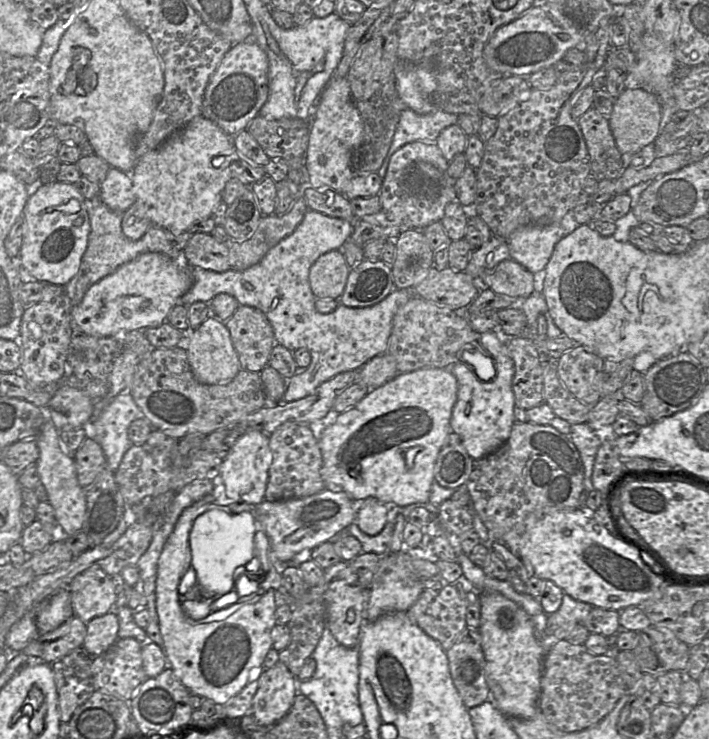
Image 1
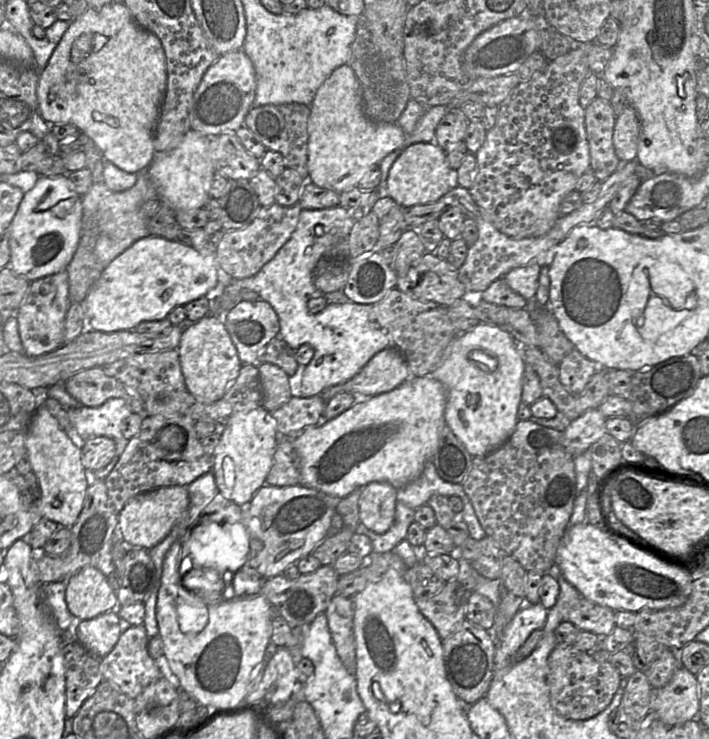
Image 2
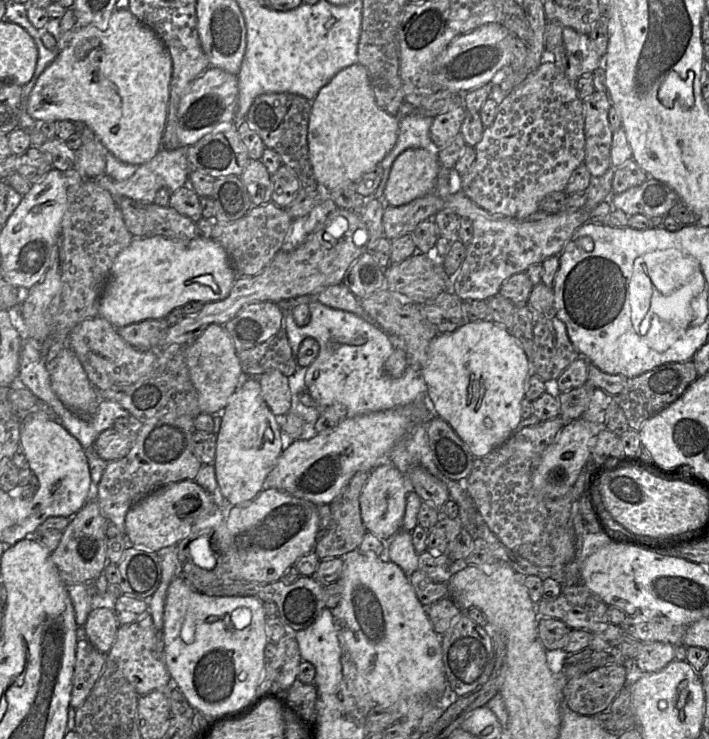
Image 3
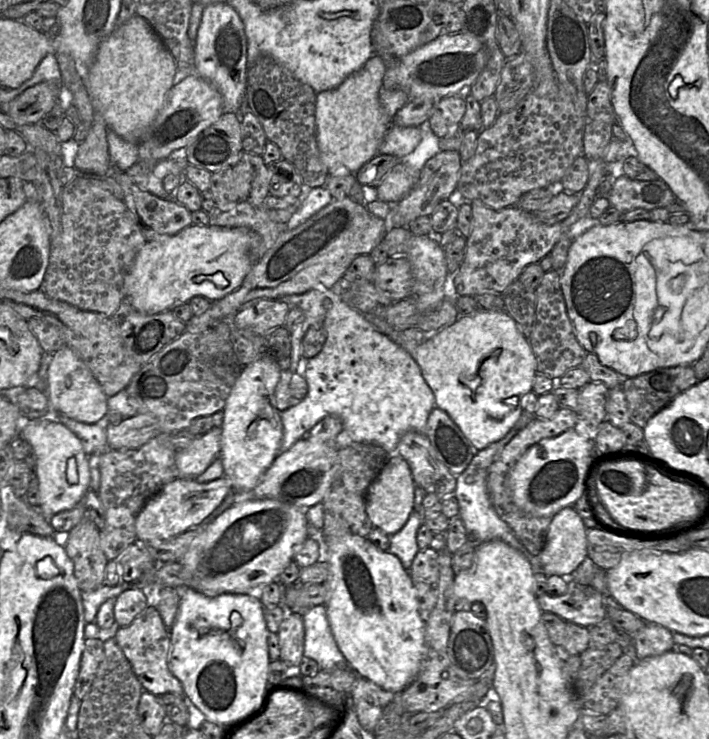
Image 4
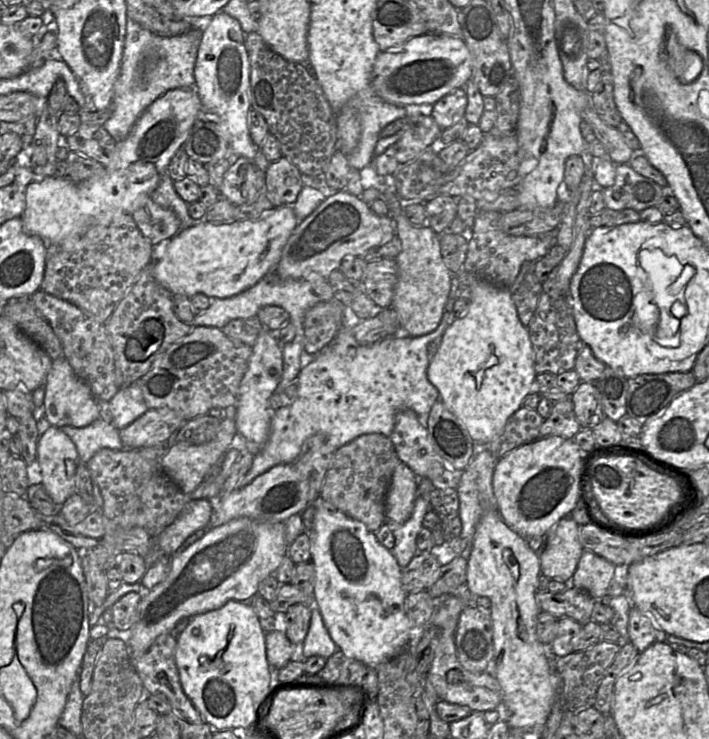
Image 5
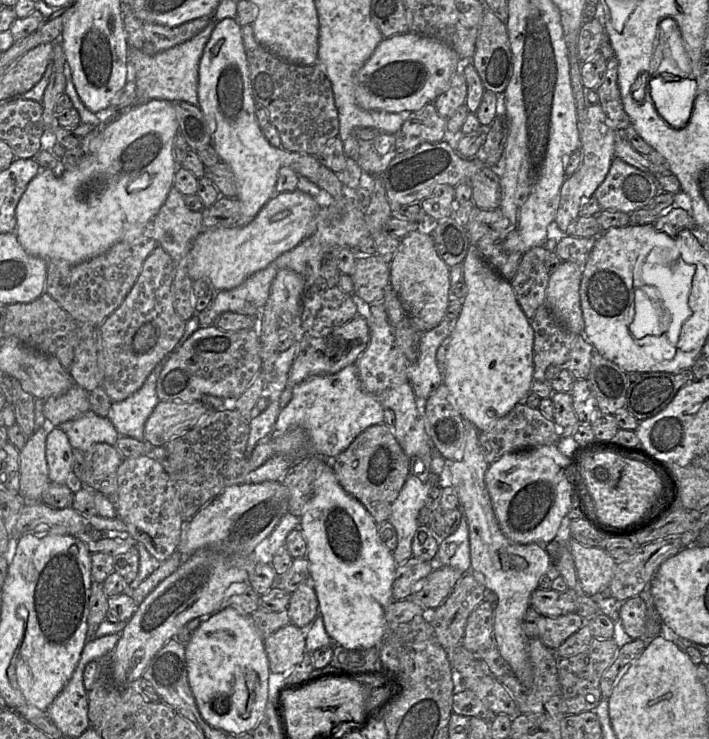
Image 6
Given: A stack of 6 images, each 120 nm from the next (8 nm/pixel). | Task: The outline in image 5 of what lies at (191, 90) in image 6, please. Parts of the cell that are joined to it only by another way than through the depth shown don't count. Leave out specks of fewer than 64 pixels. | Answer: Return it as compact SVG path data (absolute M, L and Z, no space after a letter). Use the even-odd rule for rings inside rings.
M127 17L120 74L114 85L110 105L111 115L103 124L116 142L124 140L147 108L168 90L195 87L194 68L201 36L202 31L189 29L181 35L164 37L142 28ZM152 57L153 63L145 69L146 62Z

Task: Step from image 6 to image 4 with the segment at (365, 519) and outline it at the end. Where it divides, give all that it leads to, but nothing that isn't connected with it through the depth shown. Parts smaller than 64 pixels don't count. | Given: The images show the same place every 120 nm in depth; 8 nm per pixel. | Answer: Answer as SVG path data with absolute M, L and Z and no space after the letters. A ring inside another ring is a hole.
M346 535L337 541L329 542L328 546L326 546L323 559L326 559L329 570L328 578L324 582L326 583L327 589L325 603L327 618L337 646L344 655L348 666L357 674L357 676L368 679L387 693L402 692L417 677L421 668L422 660L424 659L425 649L425 619L418 609L414 582L409 571L403 567L398 557L388 551L383 551L377 548L370 540L367 539L367 537L361 537L358 535Z

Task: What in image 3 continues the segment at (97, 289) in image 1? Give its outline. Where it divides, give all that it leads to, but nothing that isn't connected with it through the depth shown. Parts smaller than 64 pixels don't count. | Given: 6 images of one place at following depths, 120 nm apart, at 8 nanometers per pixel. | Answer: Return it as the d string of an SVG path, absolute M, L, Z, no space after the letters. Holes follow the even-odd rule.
M163 236L134 238L116 257L99 303L99 316L120 328L150 319L166 319L177 307L192 301L209 303L228 296L237 278L225 249L212 239L198 236L192 240L177 240Z

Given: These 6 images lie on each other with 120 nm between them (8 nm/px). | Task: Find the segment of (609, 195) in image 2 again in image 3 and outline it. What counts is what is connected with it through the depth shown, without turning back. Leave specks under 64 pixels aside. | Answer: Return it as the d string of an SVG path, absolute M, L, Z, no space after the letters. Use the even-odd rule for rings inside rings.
M463 191L450 194L444 208L451 209L459 217L467 217L473 225L473 237L466 246L466 256L455 276L448 276L449 289L461 300L486 300L499 293L505 280L524 272L535 263L560 255L573 233L585 223L591 222L591 211L580 208L575 212L560 211L556 214L537 211L525 219L490 214L476 205Z

